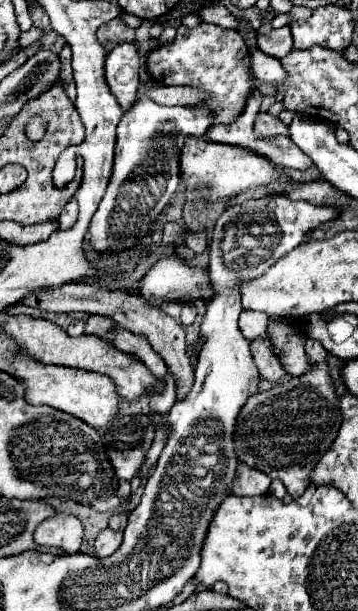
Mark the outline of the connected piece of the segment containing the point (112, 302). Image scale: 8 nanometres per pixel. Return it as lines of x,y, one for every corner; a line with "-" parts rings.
67,283
67,285
61,285
61,287
49,289
49,291
39,291
37,295
29,295
29,297
25,297
23,303
29,305
29,307
35,307
35,309
43,309
43,311
57,311
57,313
83,311
83,313
89,313
89,315
105,315
105,317
113,319
119,327
147,337
153,351
159,353
165,359
169,371
175,377
177,401
183,401
187,397
187,393
191,391
193,383
195,383
193,365
187,357
187,343
185,343
183,327
173,317
163,313
159,305
153,305
153,303
149,303
149,301
145,301
137,295
131,295
125,289
111,291
111,289
101,289
101,287
85,285
85,283

